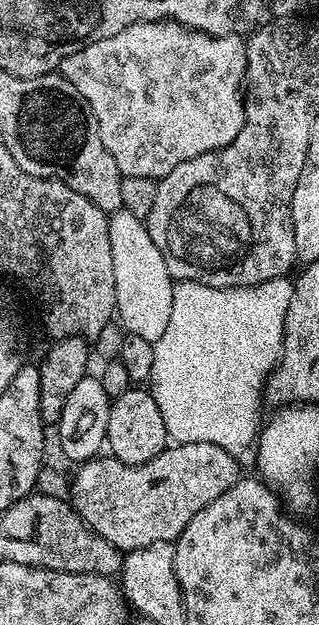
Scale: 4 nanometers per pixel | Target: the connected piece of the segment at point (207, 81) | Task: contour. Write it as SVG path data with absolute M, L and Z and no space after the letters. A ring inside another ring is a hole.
M137 22L124 32L116 32L116 36L87 42L85 46L72 52L62 61L60 73L84 96L84 100L90 109L90 115L98 122L100 140L108 152L112 152L112 160L116 160L116 168L120 168L123 178L128 176L144 176L145 178L159 179L172 172L176 164L184 164L184 160L192 160L192 156L200 156L204 152L212 152L232 144L236 140L236 132L244 124L244 83L246 80L246 42L239 35L212 36L201 34L198 30L190 30L181 26L179 22Z

